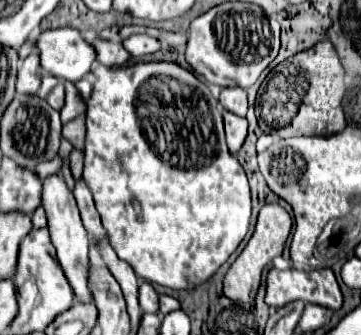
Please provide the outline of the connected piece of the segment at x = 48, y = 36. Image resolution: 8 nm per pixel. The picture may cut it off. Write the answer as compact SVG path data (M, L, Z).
M73 28L45 30L35 38L39 64L55 78L77 82L91 70L93 48Z

